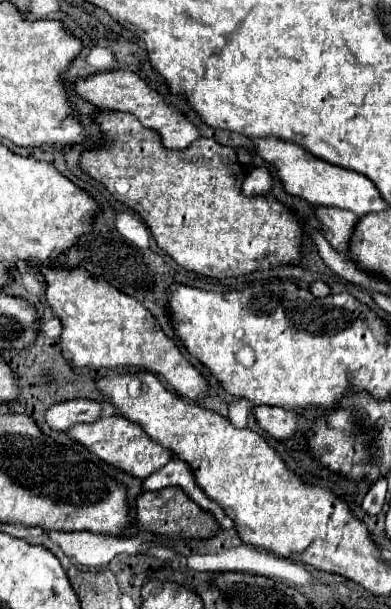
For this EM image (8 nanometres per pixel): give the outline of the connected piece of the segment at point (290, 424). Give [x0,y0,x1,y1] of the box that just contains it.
[254,405,302,439]

